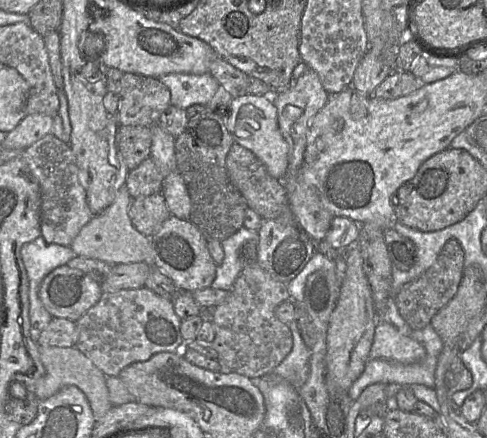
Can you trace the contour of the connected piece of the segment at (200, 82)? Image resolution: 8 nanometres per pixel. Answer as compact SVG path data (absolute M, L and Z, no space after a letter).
M210 72L200 75L172 73L159 79L170 91L171 105L181 109L194 104L207 105L219 87Z

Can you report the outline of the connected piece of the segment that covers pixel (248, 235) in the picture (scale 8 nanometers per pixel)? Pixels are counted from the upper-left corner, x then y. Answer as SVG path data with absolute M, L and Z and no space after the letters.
M244 227L229 238L221 241L224 250L223 262L217 266L216 276L210 288L229 291L244 266L249 263L242 255L242 248L247 242L258 243L258 231Z

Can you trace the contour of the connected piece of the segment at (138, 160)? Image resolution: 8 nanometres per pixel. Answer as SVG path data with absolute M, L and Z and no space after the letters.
M119 125L117 147L129 170L139 166L151 153L151 130L144 126Z

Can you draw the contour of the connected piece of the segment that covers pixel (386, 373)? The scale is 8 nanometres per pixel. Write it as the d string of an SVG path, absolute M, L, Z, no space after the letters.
M426 354L423 360L413 364L400 364L384 359L369 360L348 394L355 401L368 386L376 383L399 384L401 389L413 384L433 388L438 356Z

